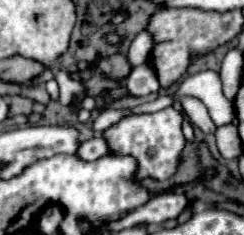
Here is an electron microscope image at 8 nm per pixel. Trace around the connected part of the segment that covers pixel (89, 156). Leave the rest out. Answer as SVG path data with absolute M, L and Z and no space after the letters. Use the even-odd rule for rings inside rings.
M95 137L95 139L85 141L85 143L81 145L81 149L79 149L77 155L79 155L81 159L85 159L85 161L95 161L95 159L99 159L99 157L103 157L103 155L109 155L109 153L113 153L113 151L109 149L105 137Z

